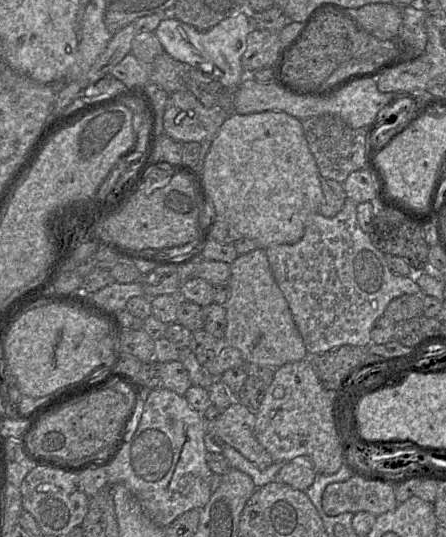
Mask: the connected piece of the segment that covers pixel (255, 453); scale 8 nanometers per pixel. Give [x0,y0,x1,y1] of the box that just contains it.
[206,400,274,469]

